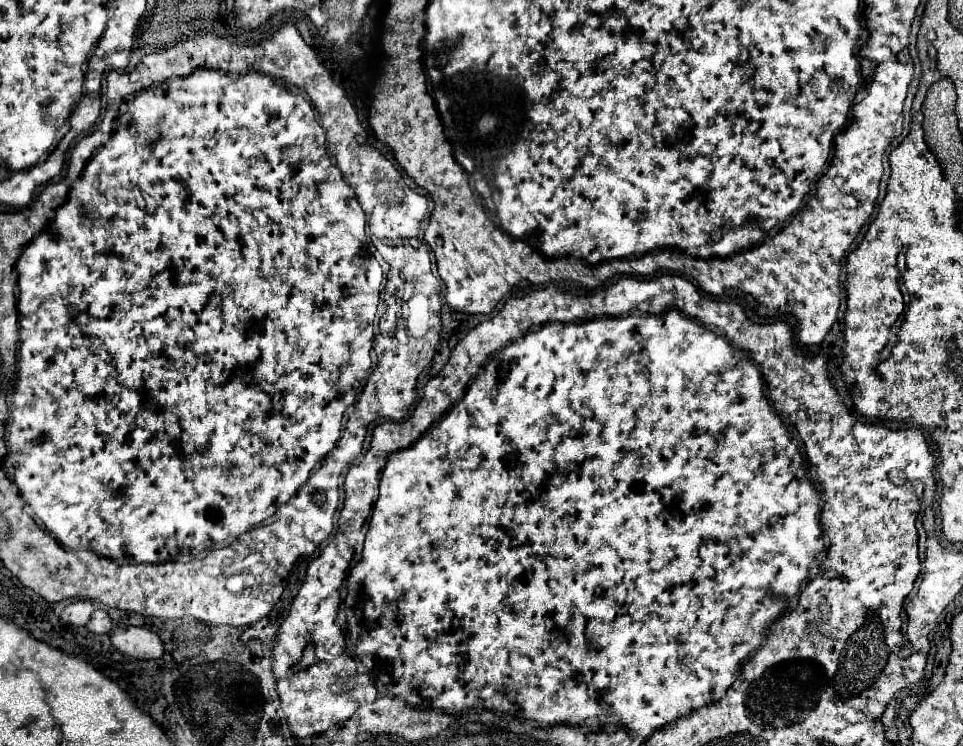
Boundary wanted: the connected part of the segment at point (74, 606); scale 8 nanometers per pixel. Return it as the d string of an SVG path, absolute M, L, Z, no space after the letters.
M79 600L79 602L71 602L65 606L65 610L61 612L63 622L73 624L73 626L85 626L89 622L89 618L93 616L95 604L89 600Z

